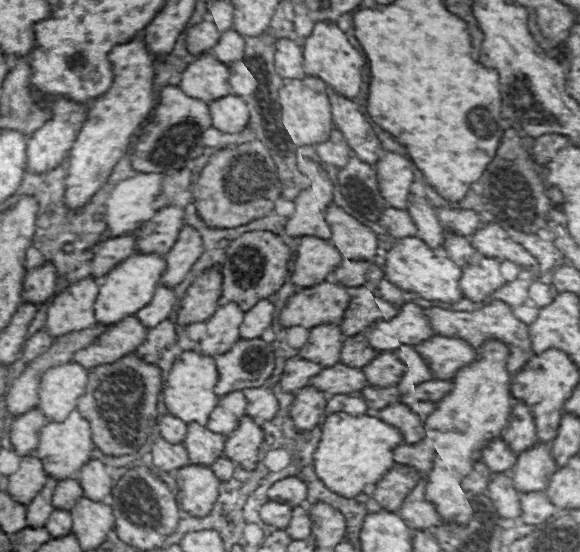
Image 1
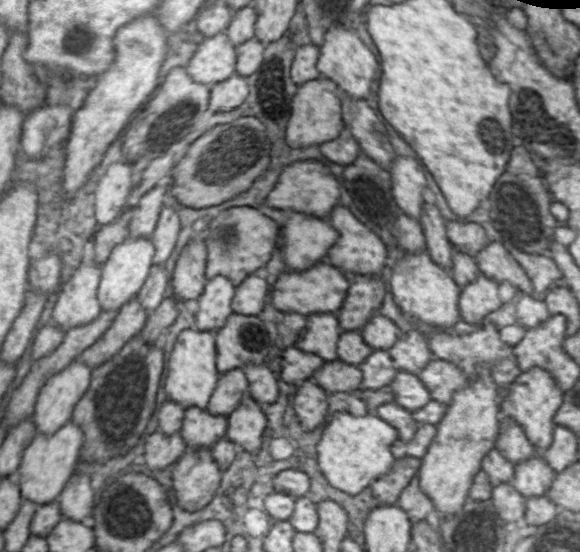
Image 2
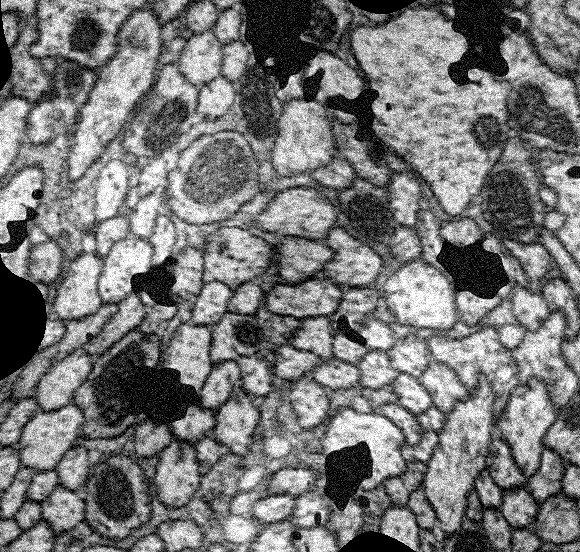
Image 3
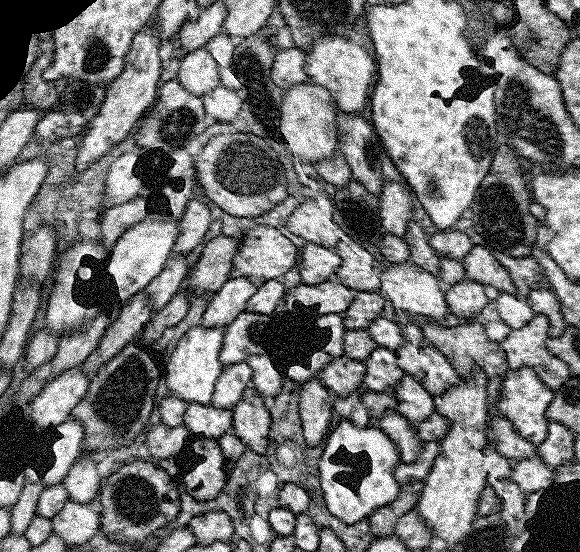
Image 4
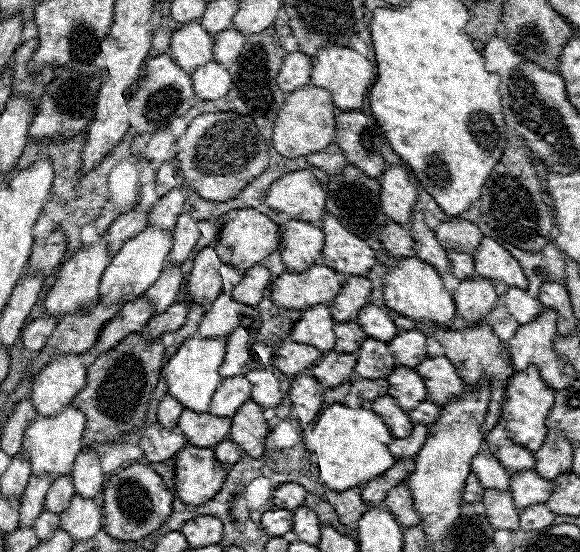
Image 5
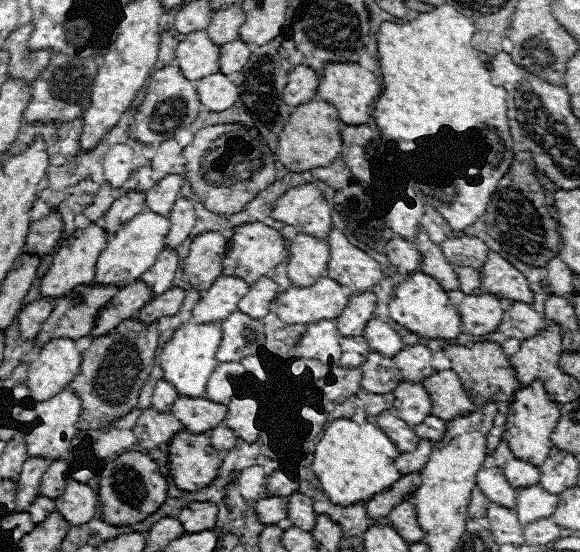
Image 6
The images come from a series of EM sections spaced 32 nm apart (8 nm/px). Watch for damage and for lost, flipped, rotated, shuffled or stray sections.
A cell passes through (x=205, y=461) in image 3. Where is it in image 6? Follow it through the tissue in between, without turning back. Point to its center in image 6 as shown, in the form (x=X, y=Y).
(x=223, y=439)

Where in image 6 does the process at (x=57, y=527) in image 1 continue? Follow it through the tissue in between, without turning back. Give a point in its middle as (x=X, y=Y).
(x=42, y=507)

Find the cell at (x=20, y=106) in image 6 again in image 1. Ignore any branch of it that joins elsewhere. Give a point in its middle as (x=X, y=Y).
(x=5, y=169)

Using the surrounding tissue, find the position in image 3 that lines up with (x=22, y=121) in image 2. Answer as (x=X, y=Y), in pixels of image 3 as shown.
(x=30, y=113)

